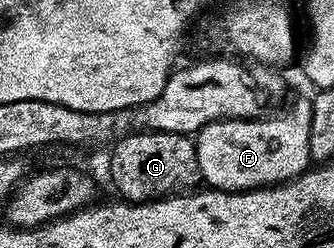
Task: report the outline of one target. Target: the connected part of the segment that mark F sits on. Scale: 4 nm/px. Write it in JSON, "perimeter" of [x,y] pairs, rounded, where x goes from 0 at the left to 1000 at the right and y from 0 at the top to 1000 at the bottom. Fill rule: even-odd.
{"perimeter":[[[925,395],[892,399],[868,435],[859,440],[847,464],[832,464],[823,480],[811,472],[775,472],[766,480],[662,480],[644,496],[629,496],[620,512],[608,512],[593,532],[584,573],[587,633],[596,641],[596,698],[602,706],[602,734],[620,758],[644,770],[760,770],[769,754],[817,754],[826,738],[856,738],[868,722],[904,702],[931,669],[934,645],[925,609],[925,508],[934,496],[934,440],[937,423]]]}

